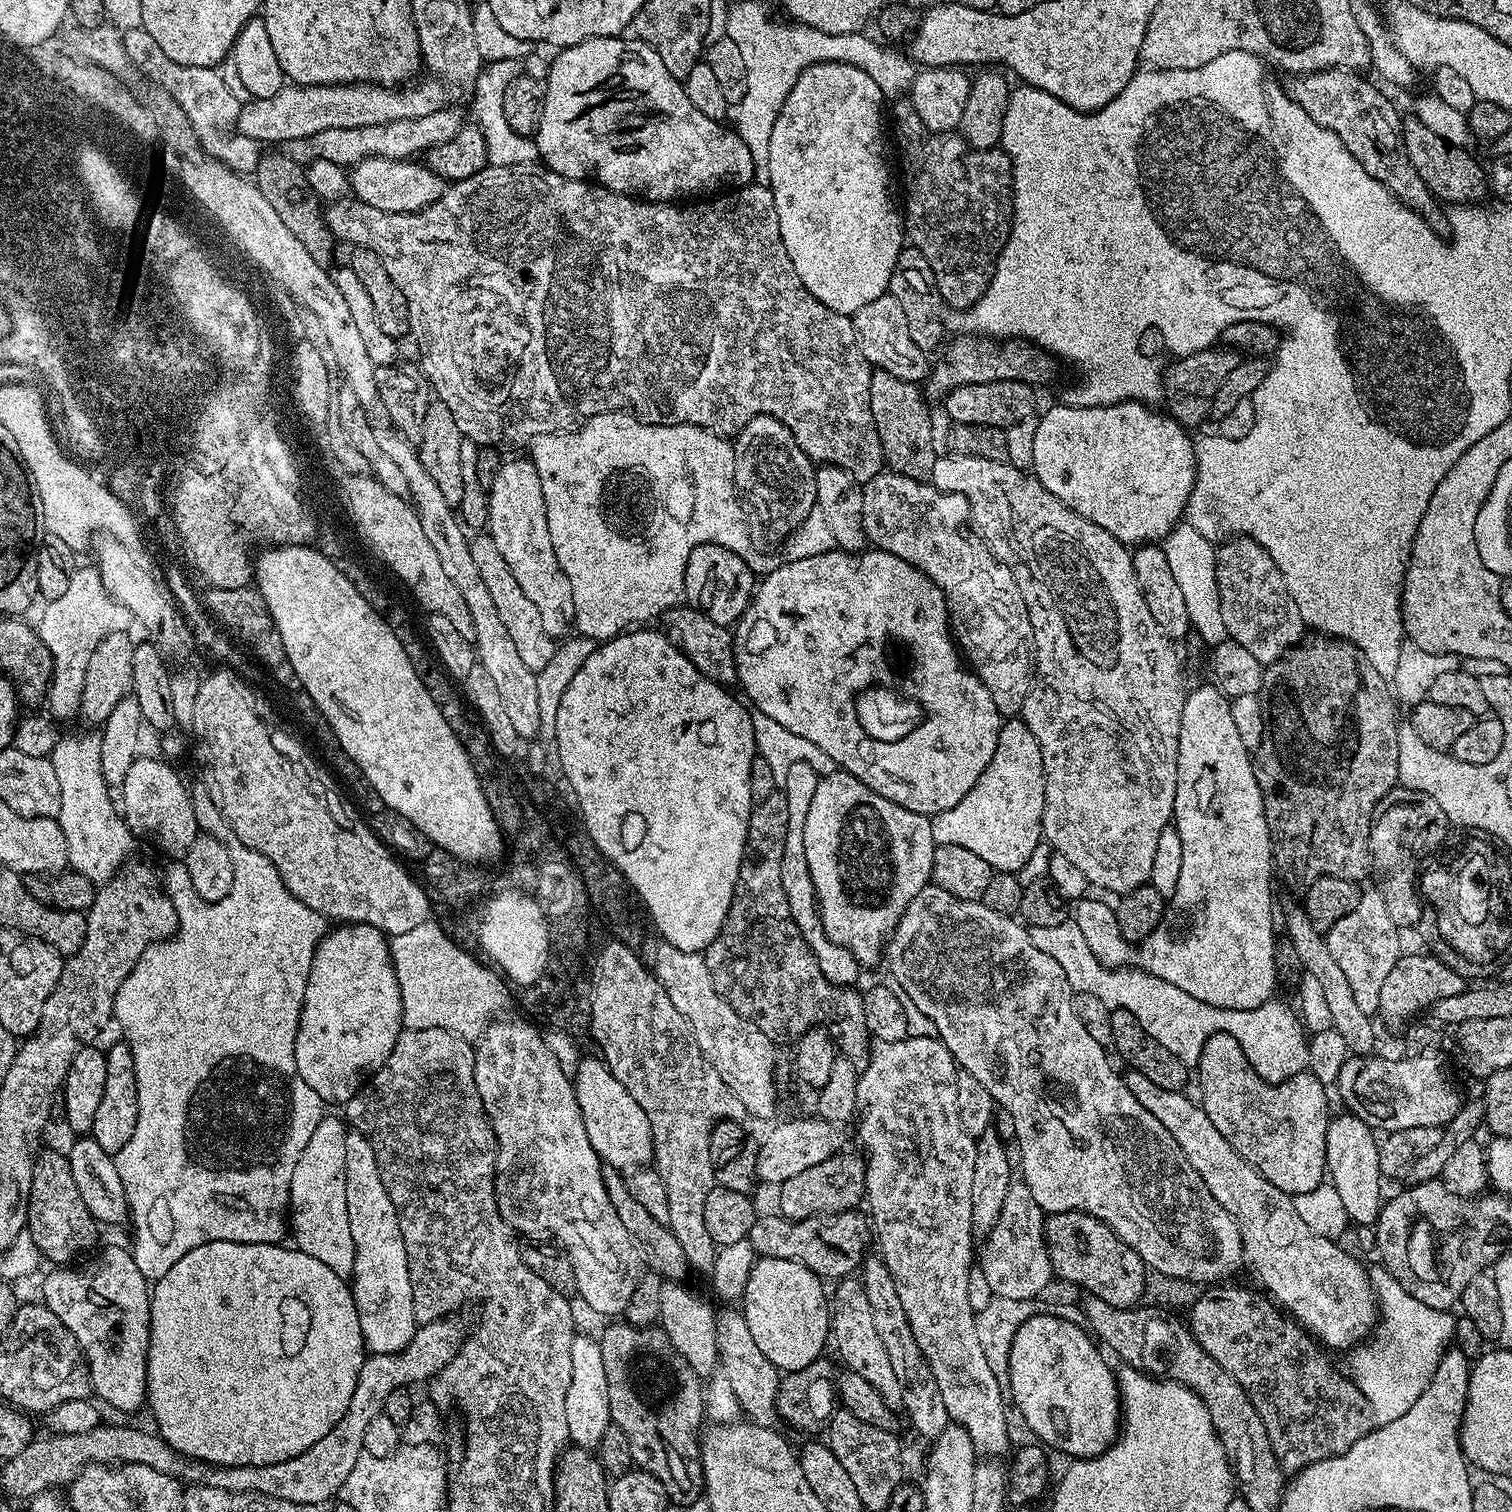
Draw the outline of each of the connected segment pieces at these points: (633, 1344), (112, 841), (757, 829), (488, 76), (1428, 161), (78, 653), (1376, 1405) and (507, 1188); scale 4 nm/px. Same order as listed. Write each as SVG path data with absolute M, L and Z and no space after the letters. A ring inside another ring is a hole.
M627 1322L609 1324L599 1341L602 1366L606 1366L610 1414L618 1430L626 1434L626 1442L630 1442L633 1465L662 1482L669 1505L701 1503L706 1492L698 1439L700 1423L706 1420L706 1392L701 1377L674 1350L663 1328L639 1328Z
M88 730L92 732L76 732L73 736L64 736L61 735L59 739L57 739L56 745L52 748L51 761L54 766L54 774L58 778L58 790L62 793L62 802L60 803L60 829L62 830L62 834L66 838L66 850L68 851L68 868L71 871L77 872L78 874L82 874L86 878L90 878L93 884L99 886L104 884L109 880L110 877L115 876L118 869L129 859L130 853L128 851L132 848L132 843L134 843L134 837L132 832L129 830L128 825L124 822L124 817L118 811L117 805L116 808L112 805L112 800L108 797L108 793L110 793L109 787L104 783L103 772L102 772L102 742L100 741L101 733L96 730Z
M777 790L770 794L770 798L762 798L762 802L758 802L757 804L752 805L752 813L750 814L750 818L748 819L748 829L746 830L746 842L744 843L744 857L742 858L742 866L740 867L740 873L738 874L738 882L735 883L734 894L731 898L730 910L727 911L727 916L724 919L722 930L719 931L718 937L715 938L714 942L710 944L708 948L704 951L704 961L706 962L707 970L710 971L710 978L713 979L714 988L718 991L718 994L723 997L723 999L727 1002L727 1004L734 1010L739 1017L746 1018L747 1021L751 1022L752 1025L757 1026L758 1030L761 1030L767 1037L772 1038L773 1040L779 1040L780 1037L789 1033L792 1035L792 1038L799 1038L802 1033L805 1033L808 1027L819 1025L821 1022L828 1022L824 1020L832 1020L831 1027L833 1029L840 1028L840 1036L838 1032L838 1048L841 1053L847 1059L851 1060L853 1064L860 1066L865 1063L866 1057L870 1051L870 1037L868 1035L868 1027L866 1026L866 1014L864 1013L864 997L858 991L855 992L857 989L852 986L837 986L831 983L827 977L824 976L822 970L820 969L820 963L816 960L816 952L809 948L808 945L804 944L804 936L800 933L800 928L797 924L797 919L792 916L789 910L789 900L786 898L786 894L784 893L784 887L782 886L782 874L780 873L780 863L782 862L782 850L786 850L786 826L787 822L789 821L789 807L786 802L786 798L784 797L783 791Z
M519 59L492 60L489 64L487 61L471 85L471 88L473 87L472 108L476 111L474 123L482 130L489 164L518 166L519 164L531 164L537 159L535 139L518 134L518 130L510 130L510 122L506 122L506 113L502 111L502 94L506 94L506 86L521 74L522 64Z
M1415 114L1403 117L1404 141L1406 142L1406 158L1418 170L1418 178L1432 191L1437 201L1448 206L1472 206L1484 195L1489 195L1490 185L1486 175L1485 165L1479 164L1467 151L1467 147L1451 144L1443 140L1434 130L1429 128L1425 120L1419 120Z
M90 566L77 567L65 593L60 598L45 603L46 608L36 628L40 640L52 656L52 682L46 694L49 701L65 686L79 685L83 681L89 672L90 655L106 634L129 631L130 626L136 622L128 607L109 597L101 582L99 569Z
M1376 1266L1376 1269L1373 1267L1369 1271L1369 1276L1372 1288L1376 1292L1378 1325L1371 1338L1353 1351L1355 1354L1352 1358L1350 1376L1353 1383L1362 1390L1362 1394L1366 1395L1371 1409L1374 1410L1377 1423L1381 1425L1394 1422L1395 1419L1408 1413L1418 1398L1425 1393L1427 1386L1436 1376L1439 1362L1451 1347L1455 1337L1455 1315L1449 1311L1436 1310L1418 1301L1382 1266Z
M503 1020L489 1024L474 1048L476 1053L474 1058L474 1082L478 1086L478 1098L482 1098L484 1114L491 1122L496 1135L496 1201L498 1202L500 1217L517 1234L547 1234L559 1241L572 1260L579 1299L584 1299L600 1316L619 1317L630 1302L630 1294L634 1294L634 1286L638 1286L642 1275L640 1249L637 1248L632 1235L626 1230L626 1226L622 1226L622 1218L618 1218L618 1214L610 1202L602 1175L602 1161L600 1155L594 1150L594 1146L590 1146L590 1138L586 1136L586 1126L582 1122L576 1090L569 1073L564 1071L556 1055L552 1053L552 1048L548 1045L545 1033L540 1033L534 1025L527 1024L524 1020Z

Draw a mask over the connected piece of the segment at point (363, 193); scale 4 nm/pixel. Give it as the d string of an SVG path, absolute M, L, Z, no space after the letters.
M381 156L358 161L350 172L351 195L361 204L374 206L374 210L421 212L444 193L446 182L423 163L412 163L416 162L387 160Z

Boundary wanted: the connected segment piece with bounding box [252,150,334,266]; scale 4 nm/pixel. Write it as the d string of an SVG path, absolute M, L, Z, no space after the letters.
M268 150L256 162L254 174L252 173L252 181L262 198L266 198L266 202L270 203L274 212L278 214L278 218L285 223L286 230L290 234L294 234L294 238L298 238L302 246L306 247L306 252L310 254L316 262L322 265L329 265L332 256L332 244L334 238L327 229L327 221L324 219L321 201L318 197L307 192L302 185L301 179L294 176L296 170L295 162L282 155L276 150Z

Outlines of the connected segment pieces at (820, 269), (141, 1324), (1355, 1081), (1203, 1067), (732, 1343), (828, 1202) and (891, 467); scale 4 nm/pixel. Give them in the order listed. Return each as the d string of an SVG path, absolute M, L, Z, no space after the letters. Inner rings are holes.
M822 61L810 65L801 71L800 77L794 82L784 105L781 106L773 130L770 131L767 183L774 194L774 206L778 210L778 226L782 230L782 242L786 246L786 254L790 262L794 262L794 270L798 270L798 278L826 306L836 312L851 314L856 312L866 302L874 302L874 298L885 295L890 282L890 274L894 270L894 262L898 258L901 248L906 244L906 233L902 223L902 212L892 201L892 188L888 185L888 168L884 165L884 152L880 147L884 144L884 116L880 113L880 103L885 103L886 97L880 91L878 82L858 66L846 65L841 61Z
M127 1247L124 1248L108 1248L101 1254L97 1260L89 1262L85 1268L76 1268L77 1266L60 1266L52 1272L44 1280L44 1296L42 1302L50 1310L54 1310L54 1314L58 1314L58 1318L62 1318L62 1326L66 1326L70 1330L70 1334L74 1334L76 1345L84 1352L84 1362L88 1366L88 1379L92 1382L92 1392L97 1401L109 1404L112 1408L144 1408L146 1397L148 1394L148 1335L150 1334L150 1281L142 1274L142 1270L138 1270L138 1262L134 1262L131 1251Z
M1378 1055L1349 1057L1334 1085L1345 1109L1369 1128L1385 1133L1404 1128L1443 1128L1460 1113L1463 1097L1435 1057L1404 1056L1396 1060Z
M1215 1032L1202 1046L1198 1071L1198 1100L1210 1122L1222 1130L1222 1138L1253 1164L1262 1178L1291 1197L1307 1194L1325 1183L1330 1092L1318 1078L1305 1070L1280 1084L1267 1084L1246 1058L1244 1047L1225 1032Z
M739 1311L719 1313L716 1344L720 1348L718 1362L722 1367L722 1375L726 1378L726 1382L730 1382L730 1390L734 1390L741 1413L753 1424L775 1429L778 1424L776 1395L781 1373L766 1358L766 1354L758 1350L754 1337L750 1335L750 1326L746 1326Z
M841 1150L835 1156L794 1174L786 1183L779 1185L779 1215L785 1220L808 1220L812 1216L826 1216L838 1212L847 1212L857 1207L856 1203L865 1199L864 1179L866 1178L866 1160L863 1155Z
M881 368L873 371L870 378L870 414L876 423L887 471L922 481L931 477L938 449L932 437L932 416L928 413L927 402L917 381L894 378L894 374Z

